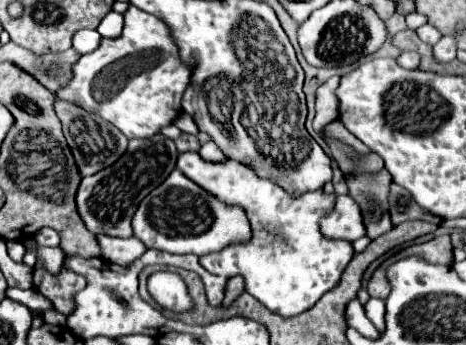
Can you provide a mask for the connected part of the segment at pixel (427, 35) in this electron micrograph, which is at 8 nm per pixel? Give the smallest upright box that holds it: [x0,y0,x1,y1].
[417,25,441,45]

